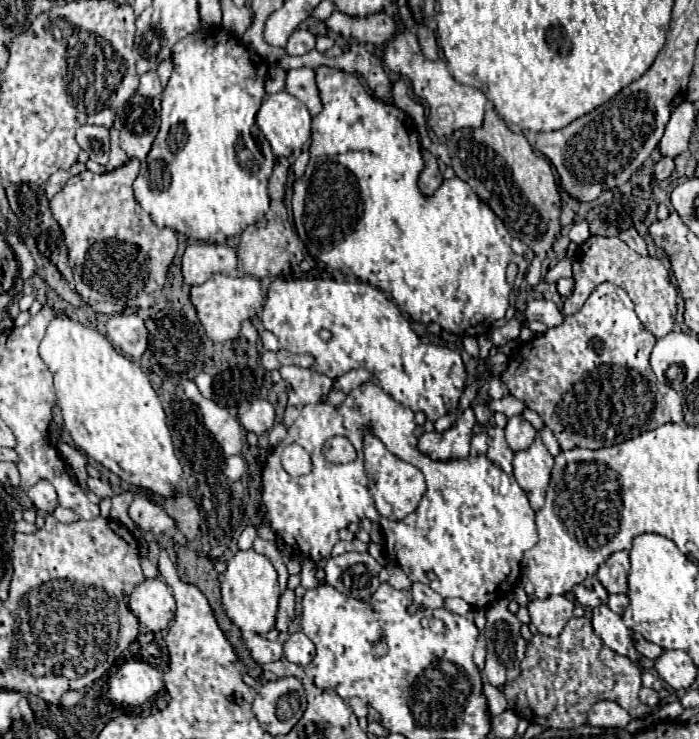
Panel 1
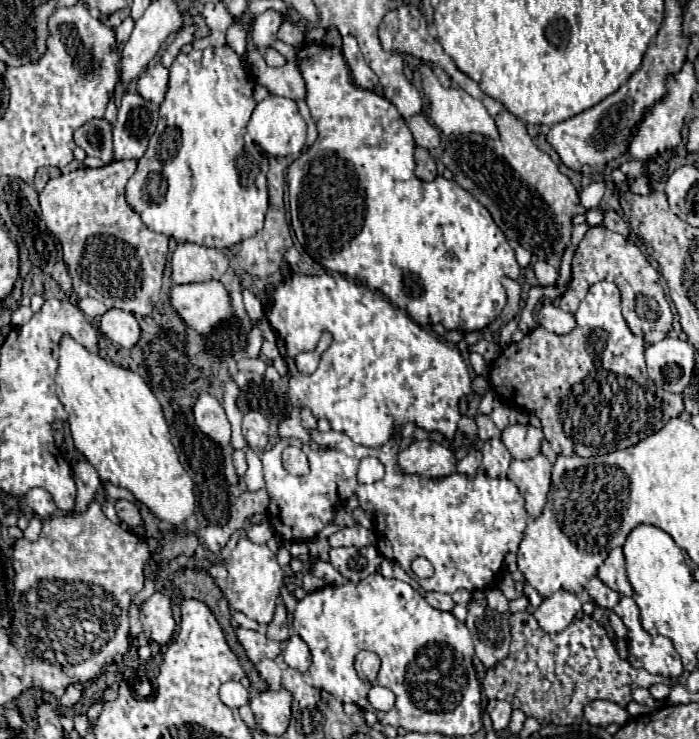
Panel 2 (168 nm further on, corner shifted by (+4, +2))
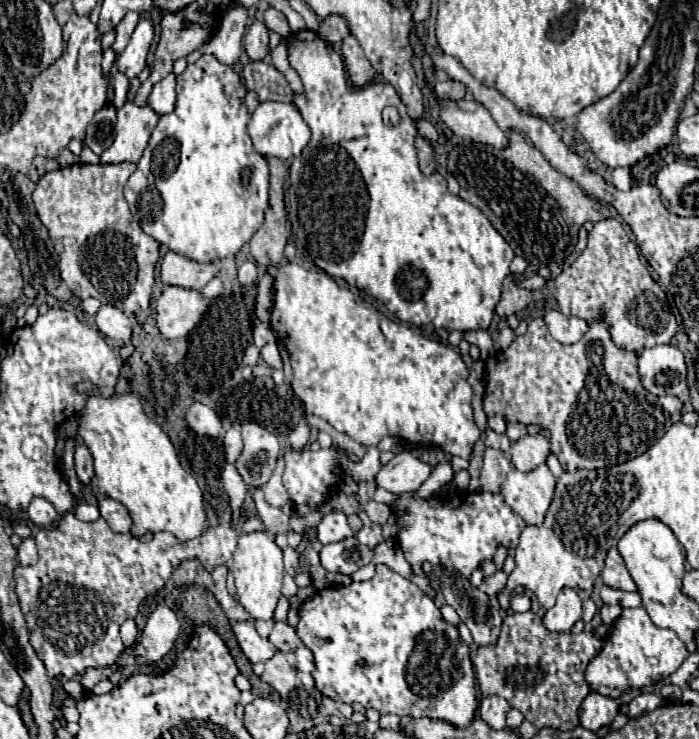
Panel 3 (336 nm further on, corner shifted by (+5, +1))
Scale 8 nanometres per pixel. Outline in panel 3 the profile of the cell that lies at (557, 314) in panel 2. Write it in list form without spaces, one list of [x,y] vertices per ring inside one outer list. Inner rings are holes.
[[[549,310],[545,314],[545,322],[549,326],[551,336],[561,344],[575,344],[585,336],[589,324],[575,316],[565,316],[559,310]]]

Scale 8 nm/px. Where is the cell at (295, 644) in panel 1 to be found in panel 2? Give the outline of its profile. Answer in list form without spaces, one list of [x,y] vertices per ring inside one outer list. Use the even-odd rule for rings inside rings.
[[[292,633],[288,637],[288,641],[284,643],[284,649],[282,649],[282,657],[286,661],[286,665],[298,669],[298,671],[306,671],[312,663],[312,657],[310,657],[310,651],[308,651],[308,645],[302,641],[302,637],[298,637],[298,633]]]

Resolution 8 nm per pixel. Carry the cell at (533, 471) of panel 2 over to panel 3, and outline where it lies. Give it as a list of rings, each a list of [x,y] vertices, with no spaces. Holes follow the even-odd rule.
[[[541,464],[533,472],[511,470],[501,488],[507,506],[527,524],[535,526],[541,526],[553,500],[553,492],[555,476],[549,472],[547,464]]]

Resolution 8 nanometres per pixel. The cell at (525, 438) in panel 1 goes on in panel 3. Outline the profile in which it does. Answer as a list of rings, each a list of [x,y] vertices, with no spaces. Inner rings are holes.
[[[543,434],[525,436],[523,440],[511,446],[513,466],[521,472],[529,472],[535,470],[539,464],[545,464],[549,454],[551,454],[551,444],[549,438],[545,438]]]

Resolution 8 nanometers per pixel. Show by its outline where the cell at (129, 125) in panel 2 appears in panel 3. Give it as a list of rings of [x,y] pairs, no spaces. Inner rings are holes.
[[[125,102],[121,110],[117,110],[117,136],[109,150],[101,154],[103,164],[117,162],[133,162],[137,164],[143,156],[143,150],[149,142],[153,128],[157,126],[159,116],[149,106],[137,106],[133,102]]]

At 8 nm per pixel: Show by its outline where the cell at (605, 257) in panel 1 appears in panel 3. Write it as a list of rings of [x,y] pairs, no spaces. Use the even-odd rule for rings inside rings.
[[[617,218],[595,222],[589,232],[585,252],[561,272],[553,282],[553,296],[559,310],[567,316],[577,316],[587,322],[605,320],[609,334],[621,350],[643,352],[657,344],[669,344],[677,332],[677,320],[667,304],[665,292],[641,264],[635,242],[629,240]]]

